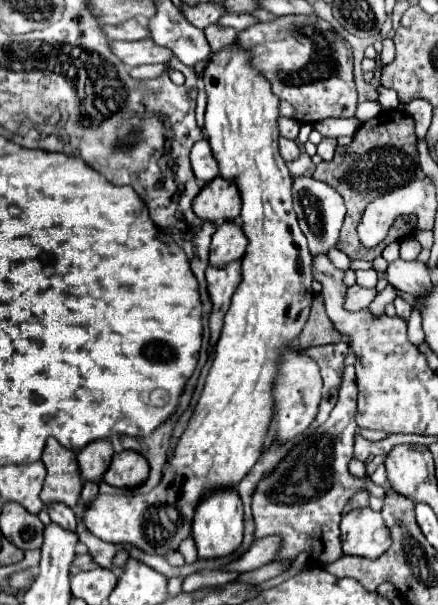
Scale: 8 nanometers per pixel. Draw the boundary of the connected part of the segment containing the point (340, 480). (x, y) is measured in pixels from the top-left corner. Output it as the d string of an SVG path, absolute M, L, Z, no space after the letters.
M347 366L343 374L343 386L339 390L339 402L333 408L327 422L323 422L313 434L295 444L289 454L267 472L255 486L253 492L253 520L255 520L255 540L277 534L281 538L281 548L275 560L291 562L301 552L307 552L309 560L325 566L337 560L341 552L339 522L343 506L361 490L383 498L385 486L375 484L369 476L357 478L347 470L353 458L353 438L357 434L357 386L355 368Z

